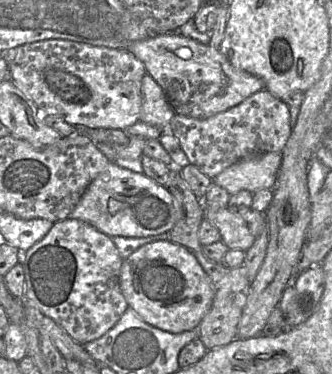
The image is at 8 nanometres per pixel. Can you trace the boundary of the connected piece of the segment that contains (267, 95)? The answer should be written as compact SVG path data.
M266 89L206 119L175 114L169 125L169 132L178 139L190 164L210 179L241 159L267 152L281 152L291 131L289 106Z

